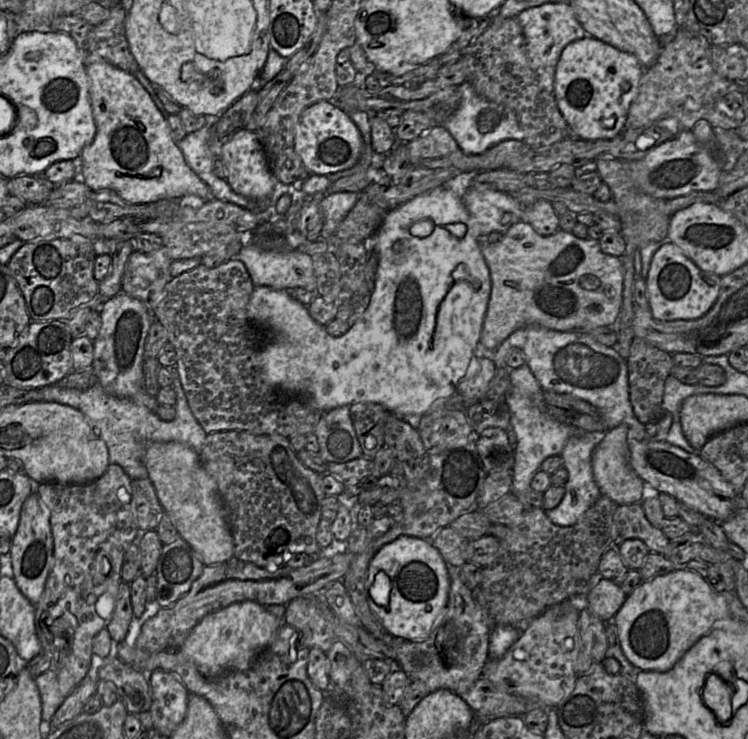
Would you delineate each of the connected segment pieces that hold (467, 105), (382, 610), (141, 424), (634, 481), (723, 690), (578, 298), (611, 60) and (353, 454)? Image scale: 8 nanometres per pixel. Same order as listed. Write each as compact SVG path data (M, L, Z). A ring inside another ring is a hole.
M466 80L459 85L459 89L461 93L459 107L445 123L440 125L443 125L451 133L465 154L481 154L505 140L524 140L524 132L512 109L481 97L472 84Z
M400 536L382 547L368 566L365 593L371 611L391 635L409 641L426 640L447 605L448 566L430 540Z
M173 378L172 389L176 394L176 416L170 422L159 419L146 407L129 398L108 394L99 383L85 391L50 385L35 389L42 393L40 402L55 402L79 410L86 418L94 433L107 446L109 464L117 464L131 480L148 479L144 456L148 446L154 442L179 442L192 448L199 455L207 433L192 414L179 378Z
M621 424L599 437L592 454L594 479L600 493L618 505L630 505L641 502L647 495L645 482L636 474L630 465L628 446L628 427Z
M710 674L705 682L702 697L704 704L719 723L726 723L732 715L732 687L716 674Z
M519 221L512 225L504 234L502 239L495 244L481 243L481 252L485 262L489 268L491 276L491 293L488 302L487 311L483 321L480 341L488 350L494 351L510 334L515 330L536 325L551 330L561 332L588 332L589 330L600 326L612 326L620 312L622 304L623 292L623 265L620 257L605 254L601 251L599 241L591 238L580 239L573 235L573 233L565 232L558 229L552 235L542 236L538 234L534 228L524 221Z
M593 36L569 43L556 66L554 93L570 133L582 140L613 139L624 129L645 68L633 55Z
M349 406L335 408L323 413L313 432L325 462L346 463L362 457Z

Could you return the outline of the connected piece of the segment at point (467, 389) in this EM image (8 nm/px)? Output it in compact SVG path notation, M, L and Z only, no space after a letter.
M473 356L466 376L457 385L456 394L462 396L469 405L483 400L496 371L493 360Z

